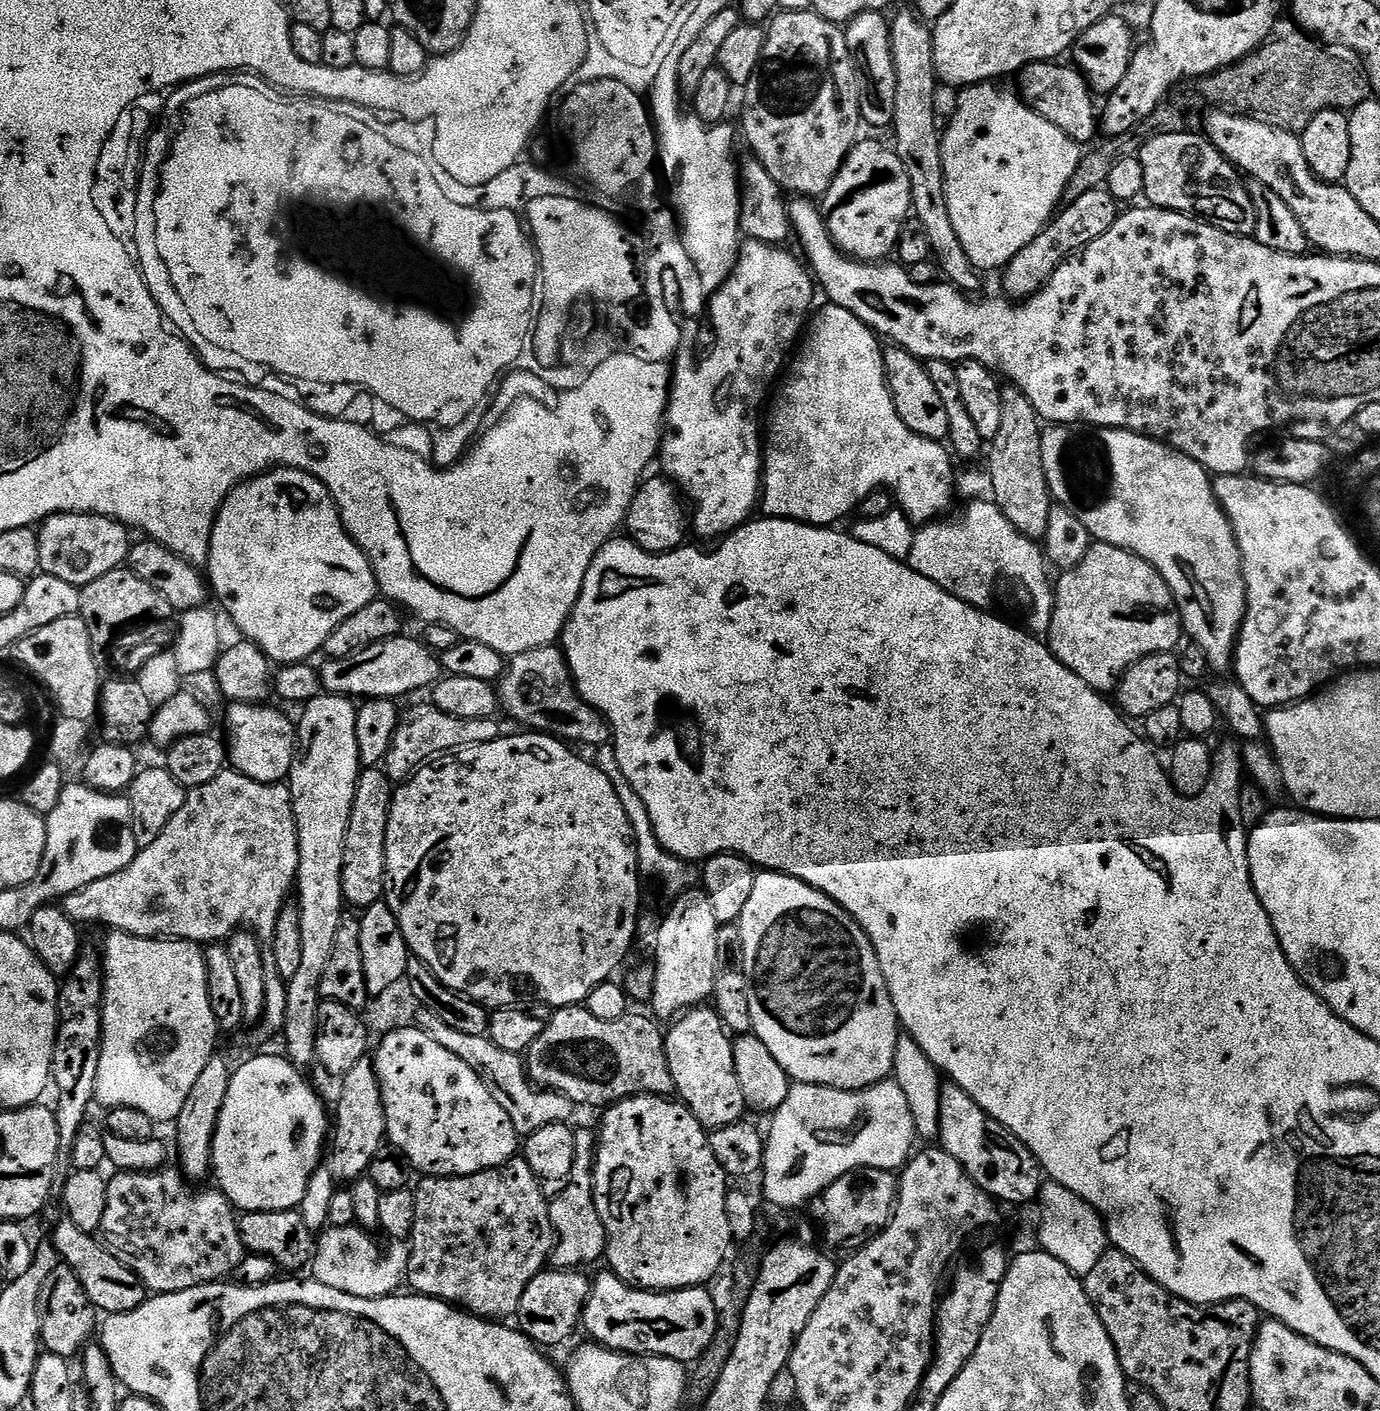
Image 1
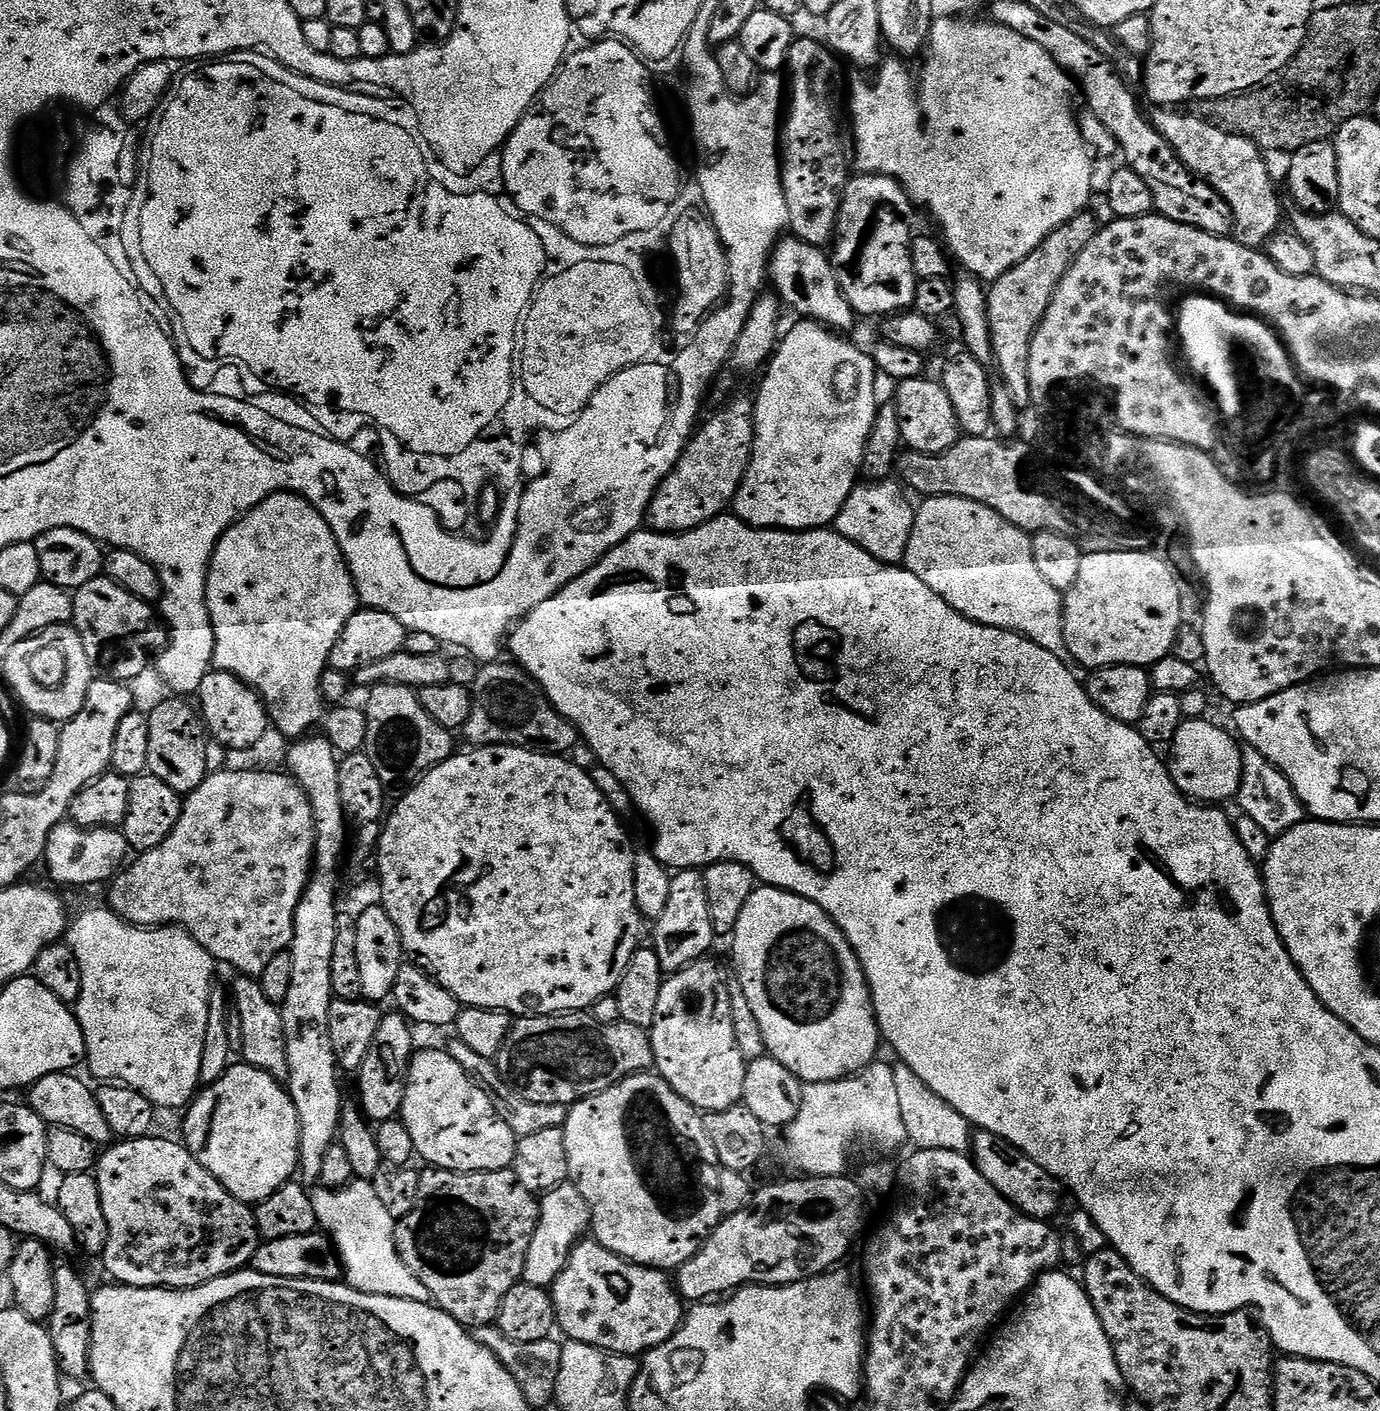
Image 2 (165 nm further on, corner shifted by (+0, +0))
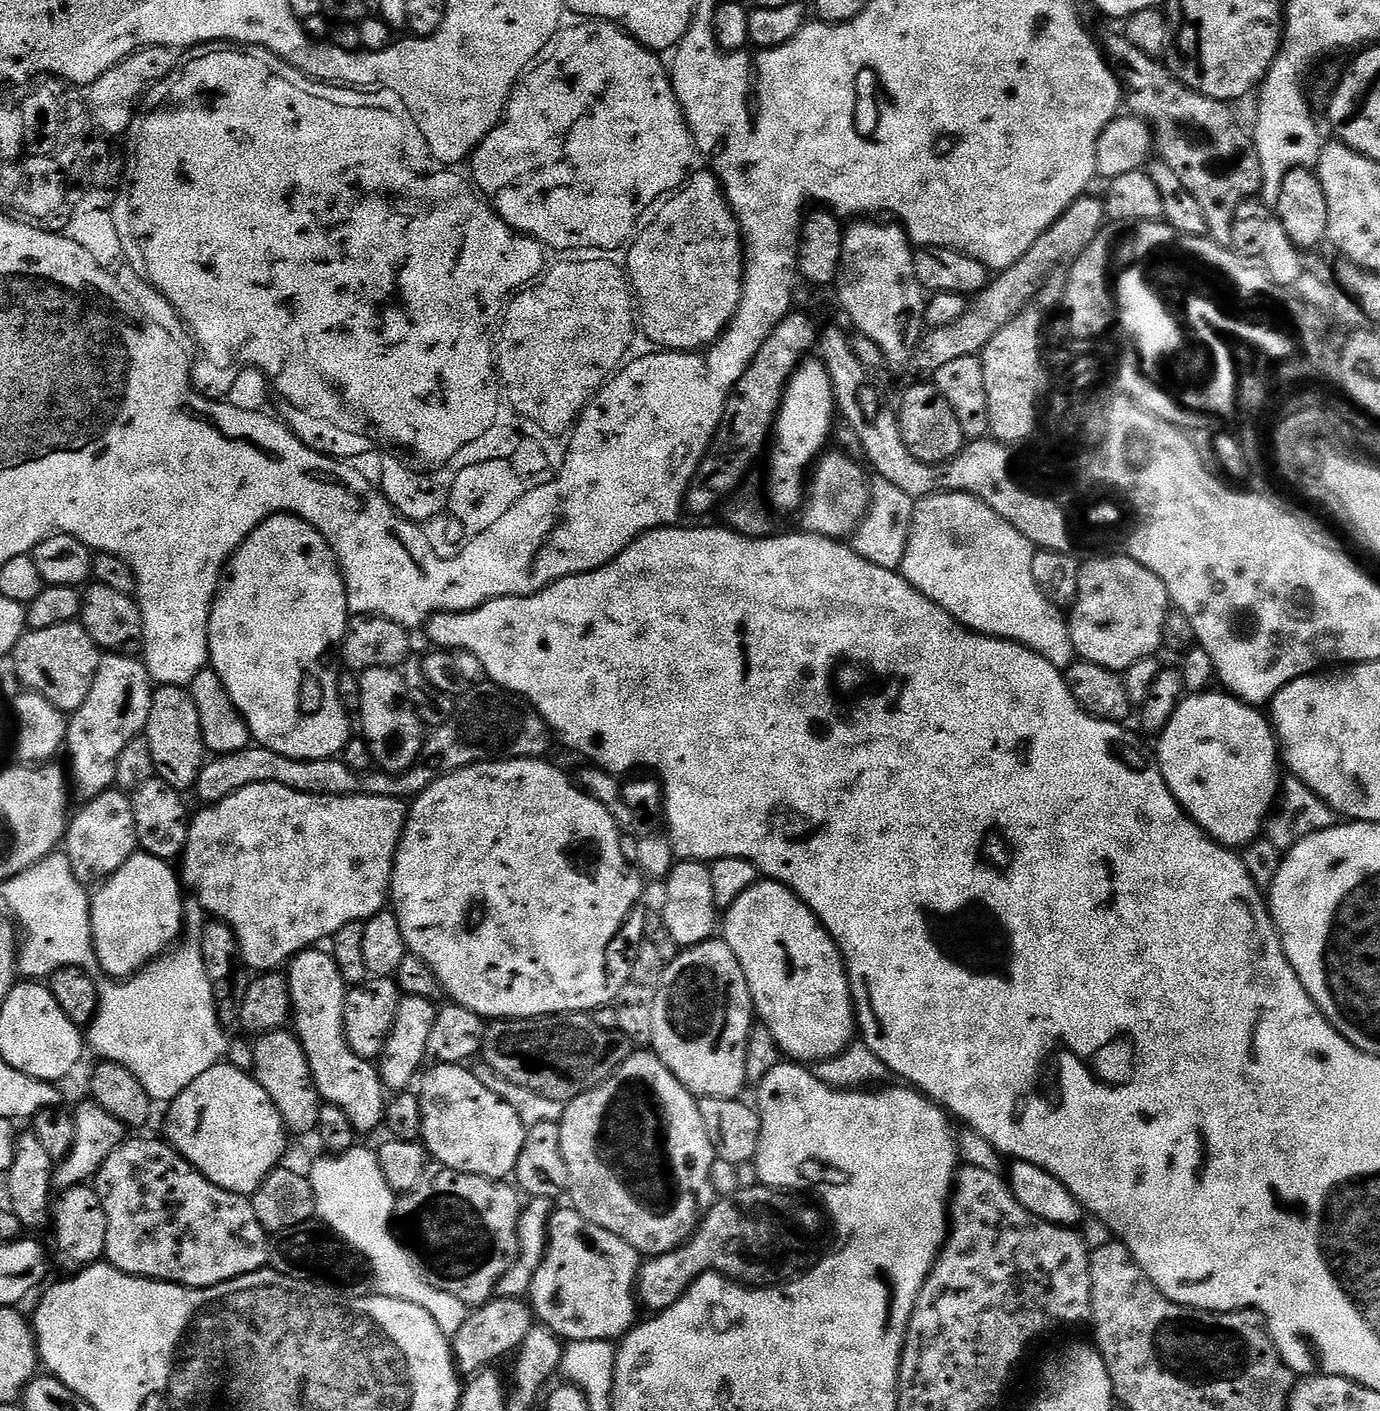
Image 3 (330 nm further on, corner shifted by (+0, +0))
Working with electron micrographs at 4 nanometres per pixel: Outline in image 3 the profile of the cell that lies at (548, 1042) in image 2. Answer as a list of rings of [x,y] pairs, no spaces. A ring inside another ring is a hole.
[[[566,1012],[563,1016],[535,1016],[529,1020],[493,1020],[484,1029],[484,1041],[480,1047],[480,1056],[483,1063],[489,1064],[498,1075],[506,1078],[510,1082],[514,1082],[518,1086],[526,1086],[526,1090],[534,1090],[534,1094],[542,1094],[546,1098],[554,1098],[555,1100],[569,1101],[578,1098],[583,1092],[589,1092],[594,1086],[598,1086],[606,1078],[610,1078],[610,1074],[614,1074],[616,1069],[626,1057],[631,1056],[634,1051],[633,1045],[628,1037],[622,1035],[618,1031],[611,1032],[602,1026],[598,1026],[592,1021],[591,1015],[583,1012]]]

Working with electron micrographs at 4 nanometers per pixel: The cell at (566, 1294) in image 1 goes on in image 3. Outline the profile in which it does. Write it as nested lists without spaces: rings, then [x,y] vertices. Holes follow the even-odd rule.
[[[500,1296],[473,1307],[466,1322],[462,1322],[458,1334],[451,1337],[450,1351],[454,1357],[457,1373],[461,1377],[471,1378],[477,1372],[487,1369],[495,1360],[503,1356],[511,1357],[523,1344],[526,1334],[534,1327],[534,1313],[523,1299]]]

